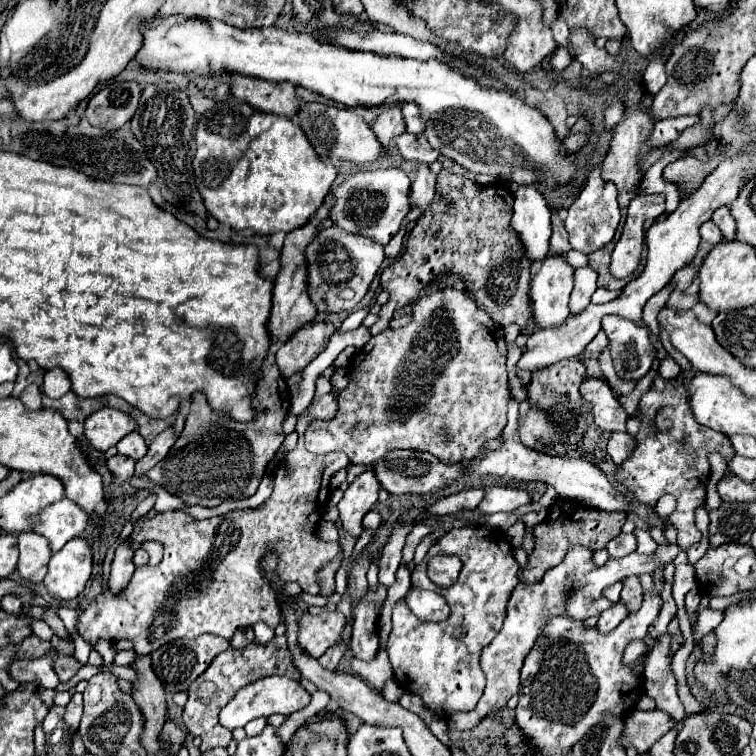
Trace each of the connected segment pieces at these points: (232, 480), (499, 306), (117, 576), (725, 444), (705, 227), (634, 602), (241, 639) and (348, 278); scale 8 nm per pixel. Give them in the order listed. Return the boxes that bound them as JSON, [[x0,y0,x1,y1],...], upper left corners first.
[[145,353,291,507],[369,169,531,335],[109,543,135,593],[617,383,735,551],[701,221,723,245],[621,575,643,613],[230,627,254,649],[305,227,385,311]]

